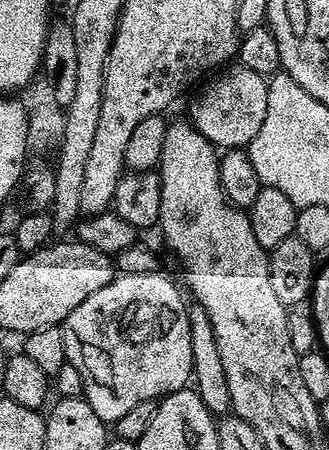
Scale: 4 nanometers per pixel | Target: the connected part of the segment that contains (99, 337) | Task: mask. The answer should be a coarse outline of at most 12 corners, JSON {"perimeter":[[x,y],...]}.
{"perimeter":[[116,274],[61,324],[108,425],[192,382],[184,292]]}

